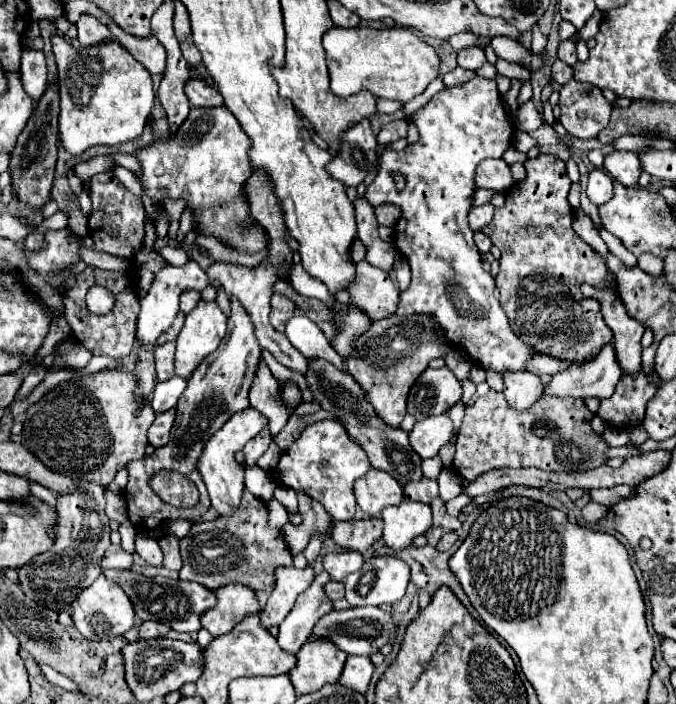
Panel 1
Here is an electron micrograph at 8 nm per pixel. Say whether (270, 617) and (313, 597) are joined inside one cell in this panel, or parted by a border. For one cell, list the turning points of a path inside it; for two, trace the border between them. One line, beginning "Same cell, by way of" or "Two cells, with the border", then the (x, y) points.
Two cells, with the border (278, 627), (291, 612), (297, 597), (311, 586), (316, 576)

